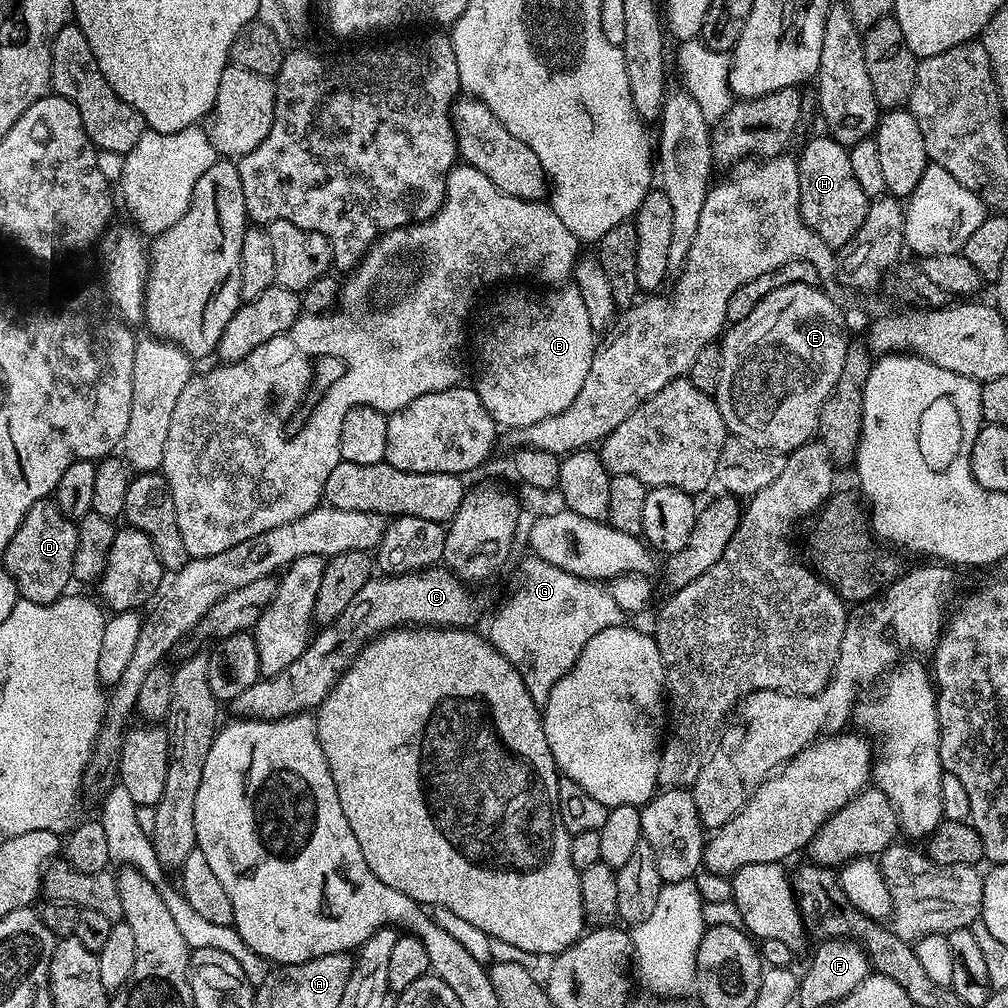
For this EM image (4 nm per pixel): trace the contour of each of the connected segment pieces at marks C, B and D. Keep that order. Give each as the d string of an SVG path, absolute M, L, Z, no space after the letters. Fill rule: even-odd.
M444 566L407 572L404 576L377 575L354 594L350 606L346 606L336 620L321 627L309 639L308 649L297 660L271 678L257 680L250 690L230 702L230 708L236 711L237 717L253 720L286 720L289 716L319 709L332 687L340 681L340 675L356 661L364 645L376 637L405 626L467 628L475 625L480 616L480 600L471 590Z
M575 286L544 290L541 296L506 297L496 308L496 321L484 344L484 365L480 368L480 377L474 381L478 398L482 398L482 406L486 406L496 425L509 430L534 426L534 422L562 414L562 410L578 398L578 390L582 390L586 374L590 374L592 358L598 347L596 340L598 336L590 326L590 314Z
M51 499L39 500L30 506L14 538L10 538L10 546L6 546L2 554L2 562L10 578L14 578L17 593L23 599L49 604L65 595L69 591L68 584L73 583L72 567L77 546L76 524L66 519Z

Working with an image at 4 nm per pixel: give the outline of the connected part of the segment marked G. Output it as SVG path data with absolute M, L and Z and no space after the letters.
M534 554L520 564L520 585L508 596L508 601L496 612L486 631L487 639L522 674L530 698L543 706L550 690L578 662L578 654L586 650L586 642L594 634L622 624L622 613L607 583L578 578L558 566L550 566Z

